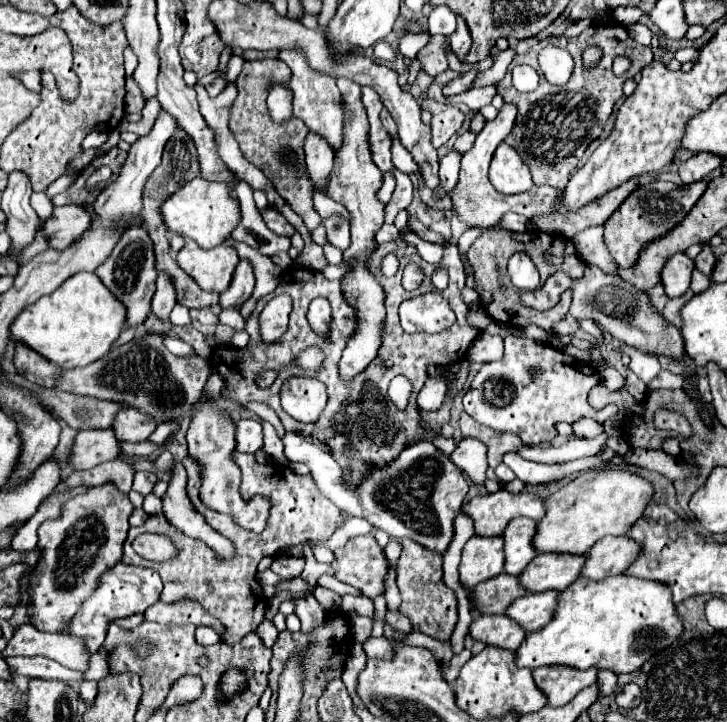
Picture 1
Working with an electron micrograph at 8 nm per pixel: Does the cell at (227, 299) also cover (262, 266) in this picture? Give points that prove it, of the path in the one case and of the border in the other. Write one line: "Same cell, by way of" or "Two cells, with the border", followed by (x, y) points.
Two cells, with the border (240, 260), (248, 260), (251, 263), (255, 277), (252, 296), (243, 304), (240, 311)

